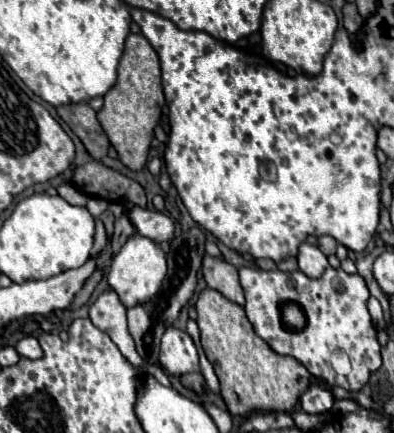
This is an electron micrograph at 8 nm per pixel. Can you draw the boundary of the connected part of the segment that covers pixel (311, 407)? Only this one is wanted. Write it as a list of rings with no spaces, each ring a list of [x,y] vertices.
[[[311,385],[303,395],[301,395],[301,409],[305,413],[313,413],[313,415],[325,415],[331,413],[333,409],[333,395],[319,387],[319,385]]]

